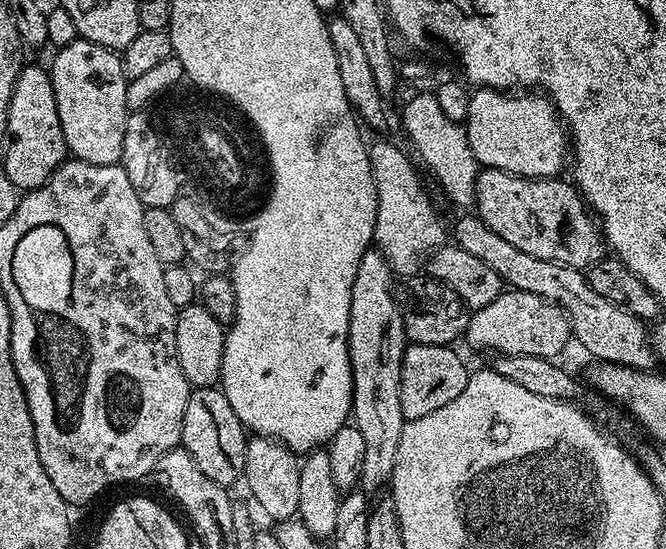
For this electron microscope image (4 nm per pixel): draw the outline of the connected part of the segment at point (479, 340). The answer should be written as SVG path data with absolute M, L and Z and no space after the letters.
M505 290L498 294L498 298L494 298L494 302L486 302L486 306L475 309L468 317L466 341L469 346L485 348L491 354L530 354L534 358L551 360L559 357L559 352L572 339L568 315L554 302L538 298L538 294Z

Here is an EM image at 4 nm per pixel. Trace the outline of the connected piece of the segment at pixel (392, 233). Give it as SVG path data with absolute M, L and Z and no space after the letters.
M376 142L369 145L366 152L368 172L376 188L378 206L374 208L372 218L373 243L377 251L386 258L387 264L395 277L411 278L419 275L423 269L428 255L441 247L447 239L443 224L436 218L434 208L427 196L422 191L418 174L405 152L390 142Z

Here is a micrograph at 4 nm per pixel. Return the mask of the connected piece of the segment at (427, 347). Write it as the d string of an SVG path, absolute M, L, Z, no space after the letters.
M409 343L402 358L402 382L400 397L405 421L414 418L426 418L426 414L434 414L434 410L446 406L462 390L466 390L466 382L470 368L464 365L462 357L456 353L455 347L446 344L414 344Z

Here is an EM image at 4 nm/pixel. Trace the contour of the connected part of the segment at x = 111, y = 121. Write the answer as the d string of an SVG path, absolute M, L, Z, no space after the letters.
M79 38L55 55L50 63L50 75L54 102L58 102L58 122L62 122L69 153L77 160L98 166L119 164L130 115L126 102L129 79L124 74L123 59L111 48Z

